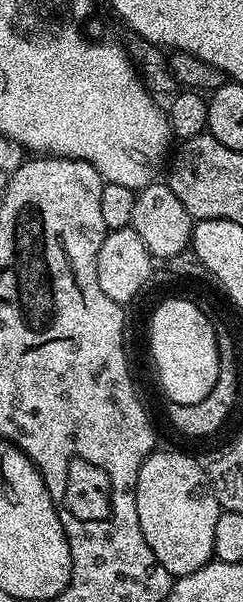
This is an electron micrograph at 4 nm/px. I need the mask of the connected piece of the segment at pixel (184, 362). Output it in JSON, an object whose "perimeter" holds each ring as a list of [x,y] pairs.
{"perimeter":[[[167,299],[155,312],[151,315],[151,359],[155,362],[155,367],[159,370],[159,383],[163,386],[163,391],[168,395],[171,403],[180,403],[181,405],[197,405],[197,401],[205,401],[205,397],[209,397],[209,389],[213,389],[213,385],[217,385],[217,377],[219,376],[219,346],[215,340],[216,324],[211,324],[211,319],[198,307],[195,303],[190,303],[187,299]]]}

